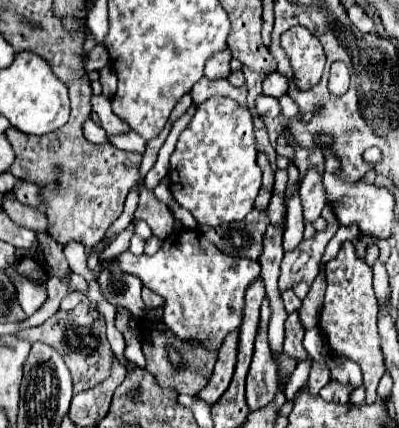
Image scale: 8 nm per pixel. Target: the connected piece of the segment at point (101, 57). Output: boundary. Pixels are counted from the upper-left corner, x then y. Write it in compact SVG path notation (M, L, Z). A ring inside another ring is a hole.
M96 45L88 55L86 55L86 71L94 69L104 69L108 65L108 53L104 45Z

